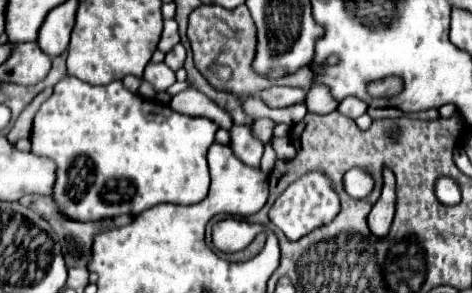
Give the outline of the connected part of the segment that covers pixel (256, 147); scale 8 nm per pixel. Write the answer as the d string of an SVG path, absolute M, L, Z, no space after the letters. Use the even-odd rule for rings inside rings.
M232 126L230 128L230 148L234 156L250 168L260 168L260 158L264 144L250 134L250 126Z

